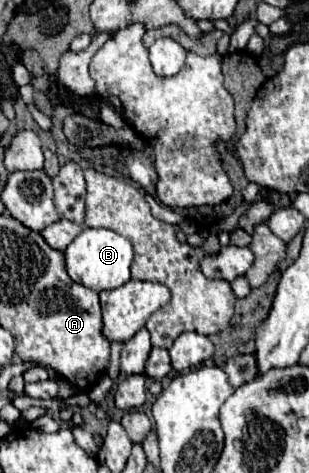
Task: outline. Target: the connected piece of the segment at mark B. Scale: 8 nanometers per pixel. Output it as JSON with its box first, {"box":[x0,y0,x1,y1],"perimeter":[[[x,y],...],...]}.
{"box":[65,229,133,291],"perimeter":[[[83,229],[71,245],[65,249],[67,273],[75,283],[81,283],[93,291],[117,289],[131,279],[131,263],[133,263],[133,245],[123,235],[111,229]]]}

